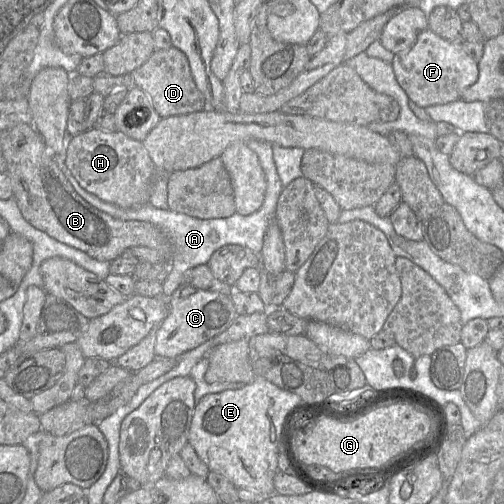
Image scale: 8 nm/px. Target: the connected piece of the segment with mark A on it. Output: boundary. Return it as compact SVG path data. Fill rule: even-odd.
M255 139L248 140L247 144L249 148L256 153L266 178L264 202L257 211L247 216L234 213L228 218L199 219L167 209L167 175L169 173L160 172L158 170L156 170L155 177L150 184L149 202L145 205L128 209L105 202L96 195L86 191L80 186L77 180L70 175L66 166L62 166L62 171L72 184L73 188L75 188L79 194L96 209L112 216L113 218L124 221L137 220L149 222L167 235L173 244L173 254L171 260L165 262L165 264L167 264L168 276L162 284L162 297L168 299L179 285L182 284L184 275L189 269L207 264L211 255L222 246L236 244L247 247L256 254L260 254L266 231L270 223L274 221L277 201L284 187L277 174L273 160L272 145L266 141Z

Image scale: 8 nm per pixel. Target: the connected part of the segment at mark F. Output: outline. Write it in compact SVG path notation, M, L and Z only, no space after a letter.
M429 28L418 34L411 48L394 54L391 65L398 84L405 91L409 100L422 108L459 100L461 94L478 79L478 64L463 50L462 42L445 40Z

